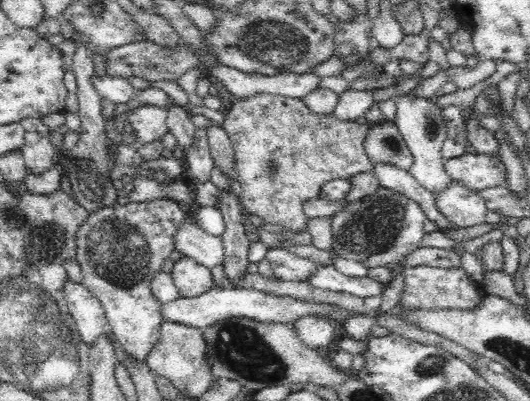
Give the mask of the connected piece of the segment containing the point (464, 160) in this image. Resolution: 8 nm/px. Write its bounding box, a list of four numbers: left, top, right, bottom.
[444,153,508,190]

